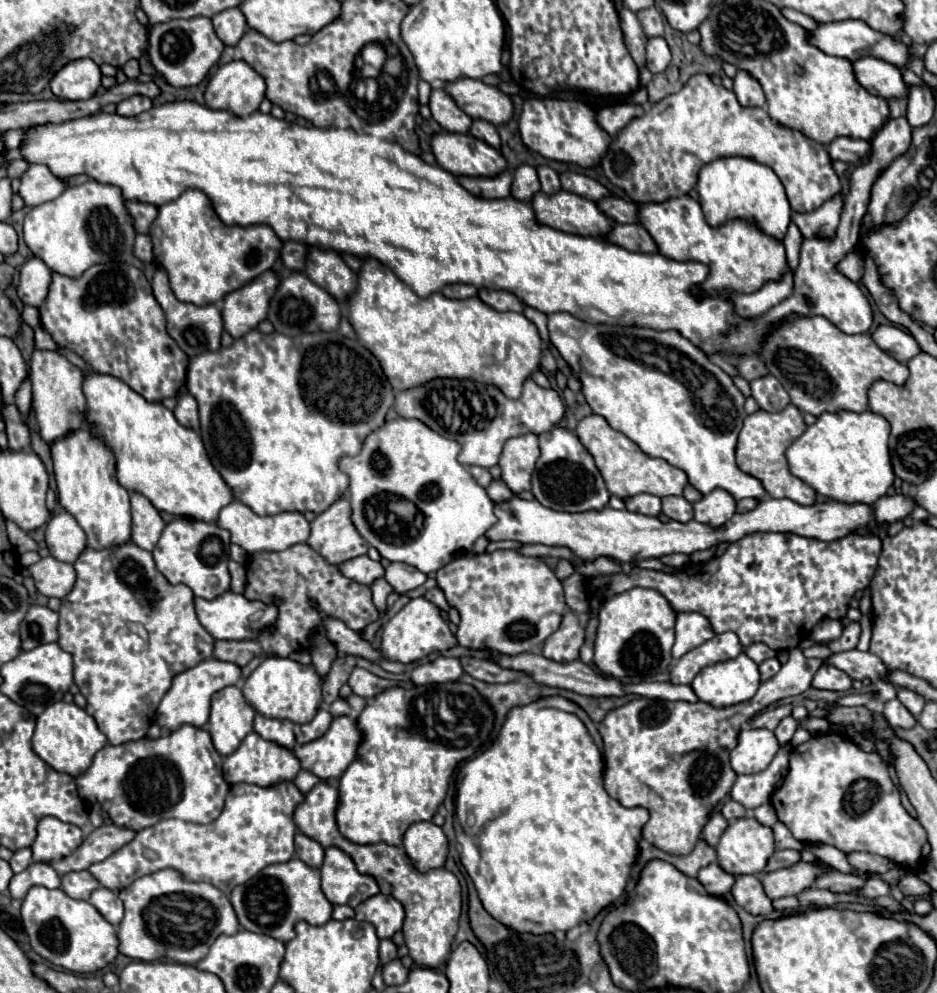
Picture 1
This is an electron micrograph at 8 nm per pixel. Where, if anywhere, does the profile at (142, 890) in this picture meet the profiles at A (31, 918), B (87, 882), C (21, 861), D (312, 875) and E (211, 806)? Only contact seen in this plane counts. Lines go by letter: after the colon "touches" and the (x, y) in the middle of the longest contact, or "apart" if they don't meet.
A: touches (119, 941)
B: apart
C: apart
D: touches (235, 912)
E: apart

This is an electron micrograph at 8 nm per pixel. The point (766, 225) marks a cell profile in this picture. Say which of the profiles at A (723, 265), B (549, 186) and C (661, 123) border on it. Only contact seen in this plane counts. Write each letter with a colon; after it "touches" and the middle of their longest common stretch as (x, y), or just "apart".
A: touches (733, 219)
B: apart
C: touches (754, 161)

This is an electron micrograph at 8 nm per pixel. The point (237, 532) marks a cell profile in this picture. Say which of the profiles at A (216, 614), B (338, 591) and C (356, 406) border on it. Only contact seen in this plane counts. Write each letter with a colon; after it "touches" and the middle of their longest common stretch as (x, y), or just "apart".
A: apart
B: touches (280, 550)
C: touches (266, 514)

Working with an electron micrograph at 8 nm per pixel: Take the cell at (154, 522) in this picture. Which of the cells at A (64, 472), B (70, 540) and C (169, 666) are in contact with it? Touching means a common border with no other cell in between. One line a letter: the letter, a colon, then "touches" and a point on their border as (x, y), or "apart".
A: touches (131, 516)
B: apart
C: touches (140, 547)

